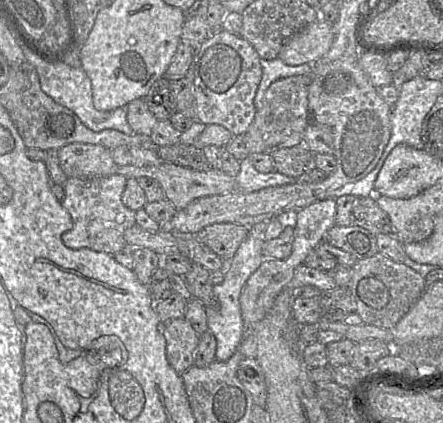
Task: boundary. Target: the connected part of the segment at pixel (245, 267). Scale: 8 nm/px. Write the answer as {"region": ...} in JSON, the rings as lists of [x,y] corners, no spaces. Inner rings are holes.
{"region":[[[258,223],[249,228],[246,239],[240,244],[234,256],[230,260],[223,260],[220,270],[224,274],[224,279],[221,283],[213,286],[213,294],[217,299],[217,307],[205,307],[208,330],[215,336],[217,343],[215,354],[217,361],[227,361],[237,350],[237,346],[244,337],[244,323],[239,297],[243,285],[264,259],[262,244],[265,224]]]}

